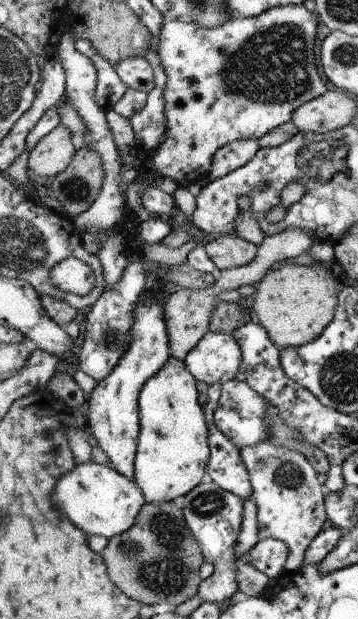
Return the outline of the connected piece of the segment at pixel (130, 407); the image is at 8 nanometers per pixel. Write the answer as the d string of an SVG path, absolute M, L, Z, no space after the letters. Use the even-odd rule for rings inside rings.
M152 278L147 290L144 290L140 302L136 304L132 316L134 324L130 328L130 350L122 356L120 364L106 380L98 382L90 394L87 413L90 431L99 440L102 447L112 458L114 468L134 481L137 441L140 439L140 396L144 384L156 376L162 366L170 359L169 333L166 328L164 299L159 294L166 294L158 278Z

